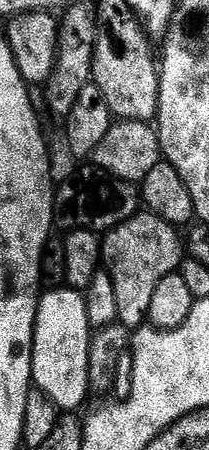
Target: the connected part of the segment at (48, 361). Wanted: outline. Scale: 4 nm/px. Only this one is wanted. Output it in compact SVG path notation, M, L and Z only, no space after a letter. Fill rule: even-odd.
M53 287L42 292L33 332L33 383L48 395L58 410L77 411L85 396L90 396L87 363L90 336L84 292L68 287Z

